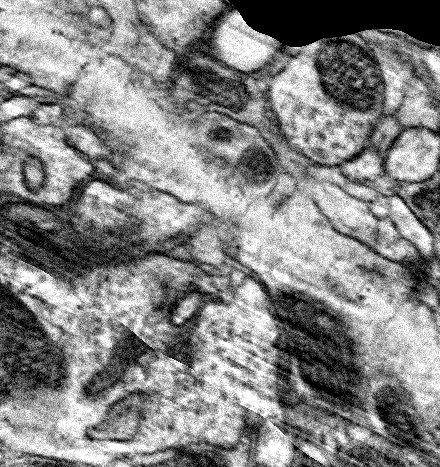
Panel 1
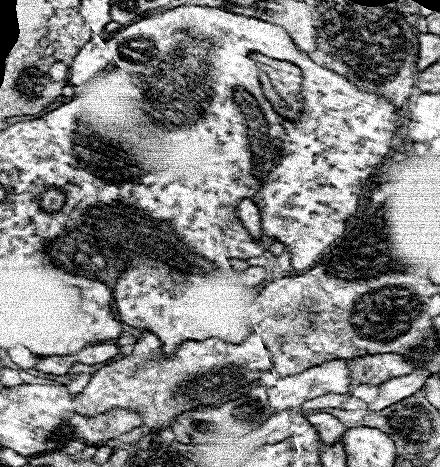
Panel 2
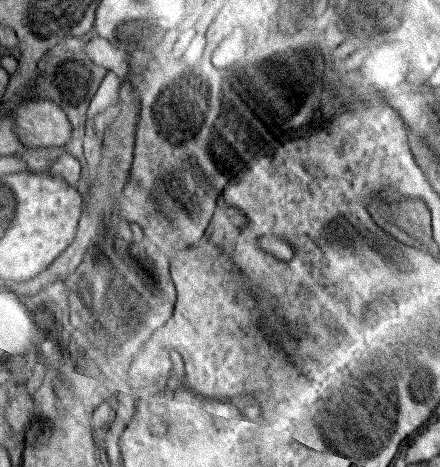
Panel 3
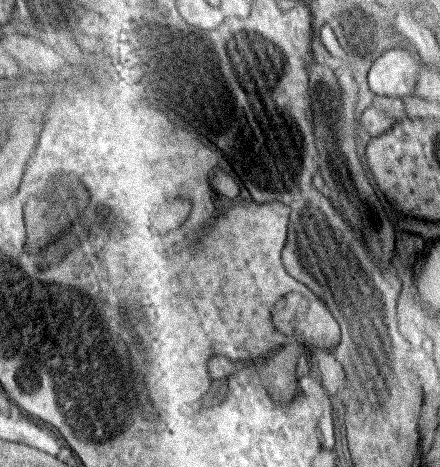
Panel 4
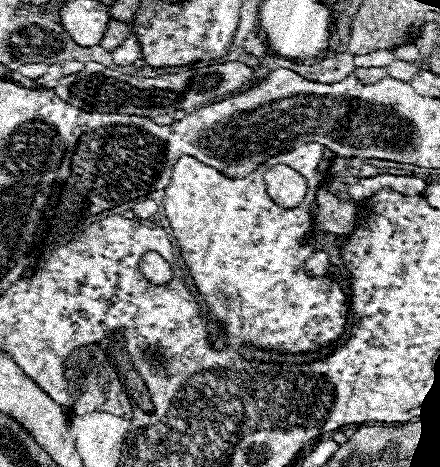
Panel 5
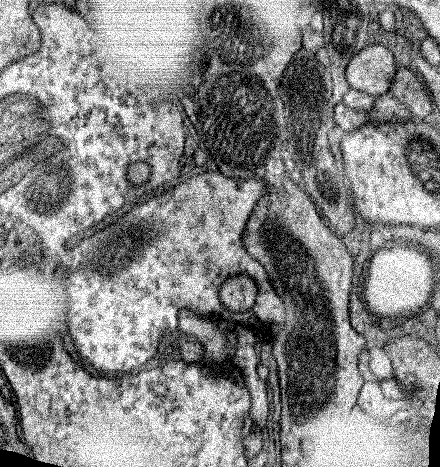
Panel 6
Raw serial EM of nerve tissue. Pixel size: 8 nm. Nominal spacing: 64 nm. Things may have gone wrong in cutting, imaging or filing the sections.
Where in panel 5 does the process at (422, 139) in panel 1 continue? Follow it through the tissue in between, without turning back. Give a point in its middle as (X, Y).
(86, 19)

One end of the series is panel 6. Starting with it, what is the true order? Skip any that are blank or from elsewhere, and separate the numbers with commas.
6, 5, 4, 3, 2, 1

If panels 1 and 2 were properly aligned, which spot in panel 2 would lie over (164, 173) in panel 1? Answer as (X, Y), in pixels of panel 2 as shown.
(185, 354)

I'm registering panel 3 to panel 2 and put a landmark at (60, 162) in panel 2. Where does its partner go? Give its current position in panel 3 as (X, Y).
(298, 457)

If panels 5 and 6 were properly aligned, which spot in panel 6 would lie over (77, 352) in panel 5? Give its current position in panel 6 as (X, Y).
(44, 110)

